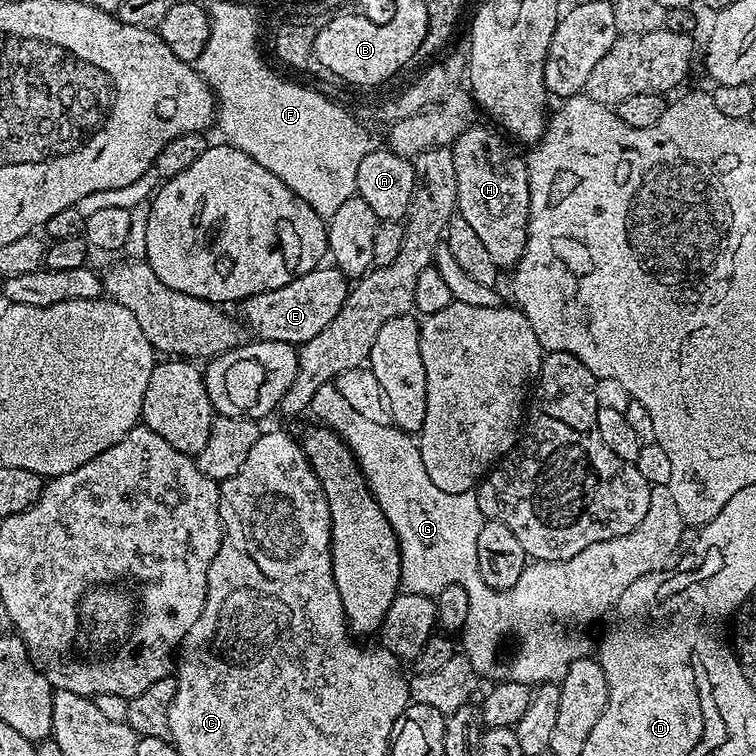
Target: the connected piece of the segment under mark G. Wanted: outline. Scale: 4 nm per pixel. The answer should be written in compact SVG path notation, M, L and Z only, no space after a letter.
M321 383L318 390L314 390L314 398L310 398L307 411L317 416L317 421L323 422L331 431L335 432L347 444L352 455L356 457L360 471L364 474L364 481L372 491L372 496L378 502L386 522L396 535L400 547L400 588L405 592L422 594L435 598L446 586L462 586L466 590L468 599L468 613L464 623L462 639L464 639L463 655L467 656L470 666L474 666L477 677L496 676L500 672L500 647L504 640L513 636L520 643L522 651L528 655L528 660L540 664L548 672L563 674L574 661L581 659L584 652L584 635L588 627L599 616L607 617L615 608L618 598L626 586L638 582L651 572L659 572L664 563L676 552L680 539L684 536L686 525L682 514L678 510L678 502L670 494L667 484L657 484L650 494L650 508L642 522L626 534L615 536L609 540L594 542L586 546L574 558L565 560L532 560L525 563L518 582L506 589L492 588L484 580L483 573L478 566L478 530L482 530L485 515L480 510L480 498L475 491L447 492L438 490L434 482L430 482L430 474L426 474L426 466L422 466L422 454L419 443L412 440L407 431L397 428L389 422L380 424L377 420L367 420L346 402L341 389L335 383Z

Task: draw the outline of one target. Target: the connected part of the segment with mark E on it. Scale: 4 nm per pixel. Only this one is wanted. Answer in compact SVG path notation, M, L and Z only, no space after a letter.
M324 267L311 268L306 274L295 276L284 286L247 298L248 324L256 331L255 335L259 339L299 346L310 342L314 334L318 334L325 326L330 326L330 322L334 322L348 297L350 280L339 268Z

